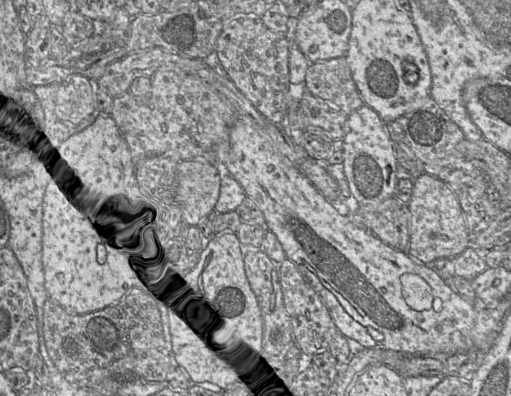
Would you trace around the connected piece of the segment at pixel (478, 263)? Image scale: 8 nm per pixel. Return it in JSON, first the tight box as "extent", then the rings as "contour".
{"extent":[437,246,488,280],"contour":[[[468,246],[461,254],[449,258],[442,268],[437,268],[441,276],[447,280],[461,276],[473,280],[488,267],[485,261],[488,250]]]}

